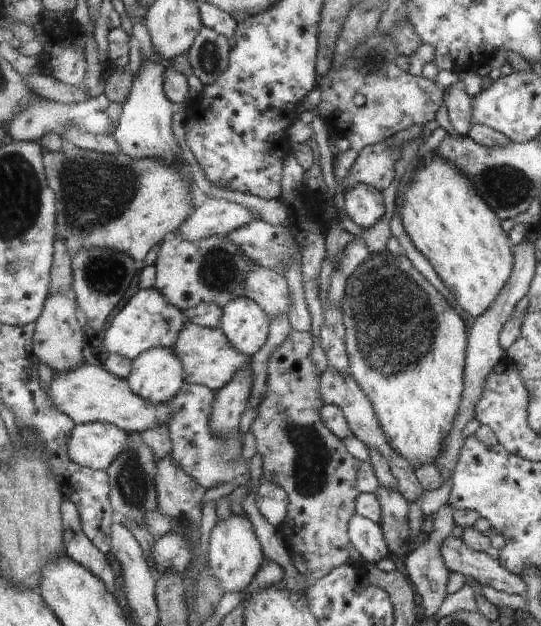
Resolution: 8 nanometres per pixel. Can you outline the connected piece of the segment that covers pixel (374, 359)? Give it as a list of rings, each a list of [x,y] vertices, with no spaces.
[[[391,252],[371,255],[362,263],[355,273],[347,280],[345,300],[343,300],[344,326],[346,327],[346,350],[350,361],[349,375],[359,384],[367,399],[375,410],[375,417],[389,442],[389,445],[403,456],[413,468],[435,464],[446,446],[448,437],[456,426],[456,419],[460,413],[460,403],[464,394],[466,359],[468,358],[469,326],[463,322],[457,310],[447,301],[447,298],[433,287],[431,282],[422,276],[406,255],[393,256]]]

